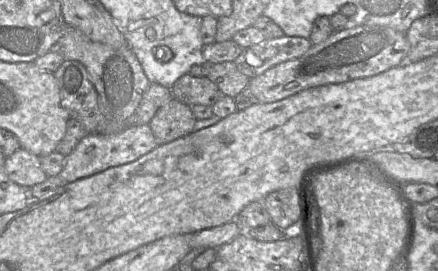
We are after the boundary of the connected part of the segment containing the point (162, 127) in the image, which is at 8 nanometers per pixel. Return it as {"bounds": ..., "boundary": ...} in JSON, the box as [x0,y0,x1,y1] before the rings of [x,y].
{"bounds":[149,98,196,145],"boundary":[[[172,98],[156,112],[149,126],[162,145],[194,132],[196,121],[189,105]]]}

